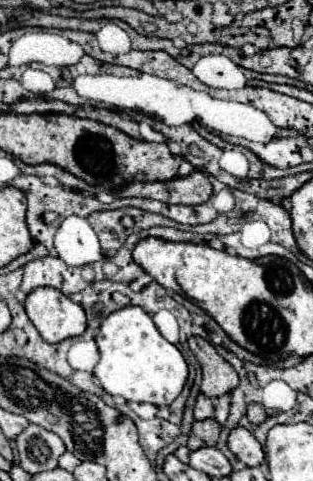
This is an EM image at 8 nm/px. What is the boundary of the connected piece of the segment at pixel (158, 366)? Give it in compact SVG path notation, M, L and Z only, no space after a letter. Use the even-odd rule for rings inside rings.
M124 307L110 313L96 337L100 349L100 361L94 367L94 375L110 395L120 395L126 401L170 405L184 389L188 379L188 365L182 353L166 341L156 329L152 317L140 307Z

